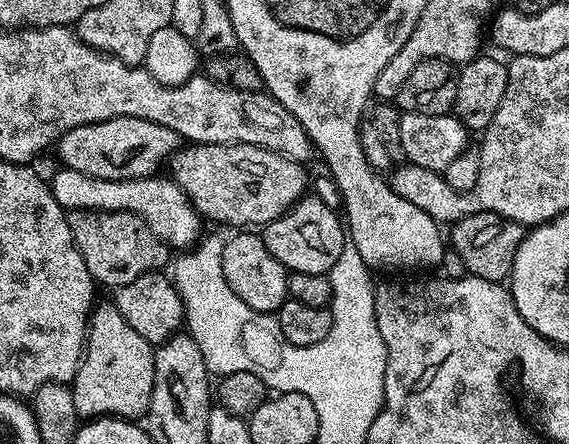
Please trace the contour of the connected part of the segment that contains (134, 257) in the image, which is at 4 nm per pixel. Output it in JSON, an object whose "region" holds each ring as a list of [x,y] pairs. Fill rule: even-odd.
{"region":[[[70,211],[67,212],[70,233],[74,237],[74,245],[82,253],[82,261],[86,261],[86,269],[90,269],[97,284],[104,283],[109,289],[115,289],[134,281],[134,277],[142,277],[142,273],[161,270],[169,262],[170,248],[134,213],[125,211]]]}

